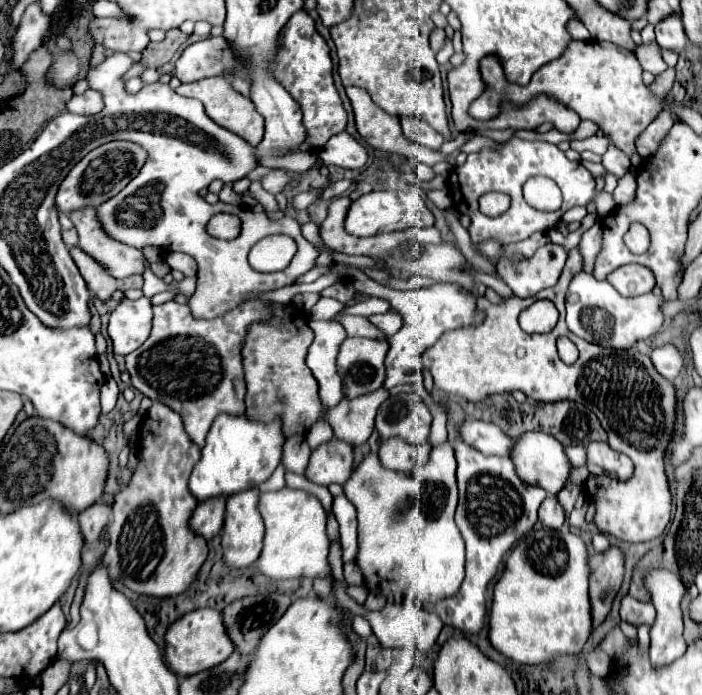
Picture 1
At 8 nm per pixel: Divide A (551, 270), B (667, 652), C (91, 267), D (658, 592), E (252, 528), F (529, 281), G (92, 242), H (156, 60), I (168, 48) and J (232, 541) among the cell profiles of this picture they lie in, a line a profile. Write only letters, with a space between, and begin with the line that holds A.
A F
B D
C
E J
G
H I

